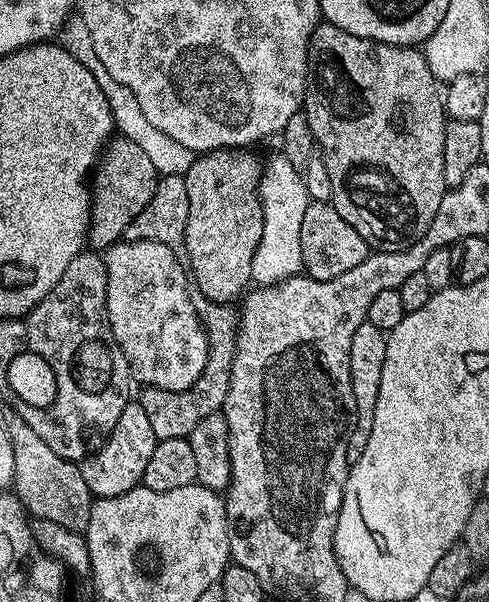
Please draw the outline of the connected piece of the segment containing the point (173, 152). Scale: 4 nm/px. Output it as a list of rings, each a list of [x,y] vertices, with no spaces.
[[[80,17],[66,19],[64,27],[59,32],[59,42],[61,46],[68,49],[71,57],[75,57],[75,61],[79,61],[83,65],[87,65],[87,69],[91,69],[95,81],[99,81],[99,89],[103,89],[109,102],[114,128],[124,138],[135,141],[135,145],[139,145],[139,149],[143,149],[143,153],[147,153],[147,158],[151,161],[151,165],[155,165],[158,176],[184,175],[185,170],[193,163],[194,152],[179,145],[177,141],[171,141],[171,137],[167,137],[167,133],[163,133],[163,129],[155,129],[155,125],[151,125],[151,121],[147,121],[147,117],[143,117],[143,109],[139,109],[139,101],[135,101],[133,94],[123,85],[119,85],[119,81],[115,81],[111,77],[111,73],[107,73],[107,69],[103,69],[103,61],[99,61],[99,57],[95,57],[95,45],[91,45],[91,33],[87,33],[87,25]]]

